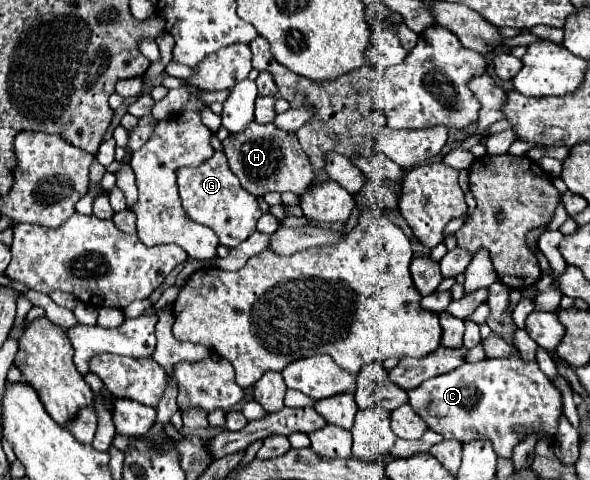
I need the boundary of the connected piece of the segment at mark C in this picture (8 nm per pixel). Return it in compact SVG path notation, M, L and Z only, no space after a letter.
M519 352L507 358L487 358L475 364L463 364L457 370L449 374L441 374L435 378L429 378L421 386L407 392L409 394L409 406L427 422L429 428L433 428L443 438L451 438L461 442L463 446L471 440L487 438L493 444L493 450L499 458L513 456L513 448L527 440L527 436L535 436L537 440L549 436L555 440L559 418L563 414L563 402L561 392L551 384L551 380L541 372L537 362L525 362Z

